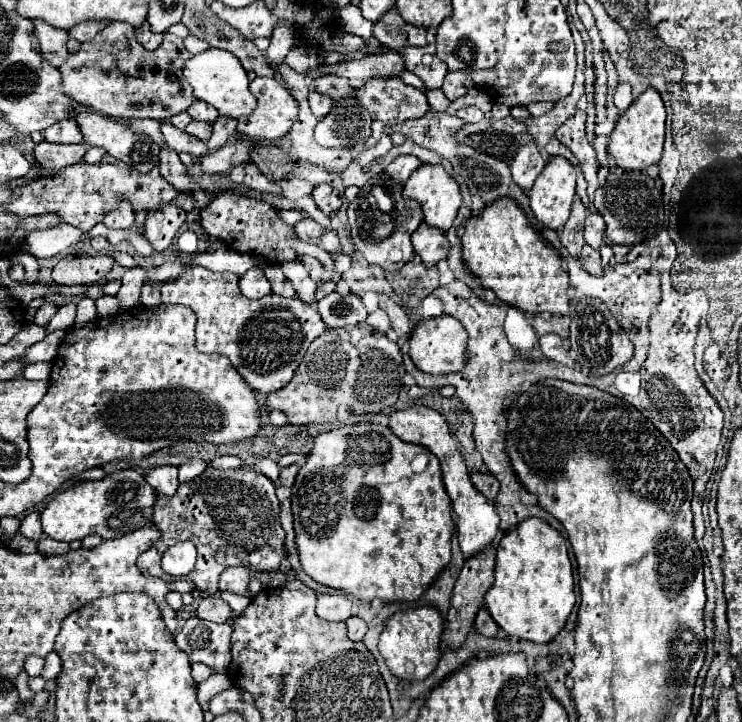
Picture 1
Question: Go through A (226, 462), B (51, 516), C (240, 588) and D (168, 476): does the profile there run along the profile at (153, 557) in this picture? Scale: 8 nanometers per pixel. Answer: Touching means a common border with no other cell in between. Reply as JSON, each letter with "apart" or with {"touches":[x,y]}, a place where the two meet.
{"A":{"touches":[225,470]},"B":{"touches":[152,508]},"C":{"touches":[226,569]},"D":{"touches":[169,495]}}

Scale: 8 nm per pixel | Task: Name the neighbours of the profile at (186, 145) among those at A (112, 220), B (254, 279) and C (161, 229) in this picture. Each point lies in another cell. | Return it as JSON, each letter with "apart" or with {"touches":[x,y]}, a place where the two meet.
{"A":"apart","B":"apart","C":"apart"}

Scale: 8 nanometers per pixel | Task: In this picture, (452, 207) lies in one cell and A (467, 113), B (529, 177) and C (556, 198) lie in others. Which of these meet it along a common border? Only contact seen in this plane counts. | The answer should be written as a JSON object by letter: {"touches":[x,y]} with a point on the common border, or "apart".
{"A":"apart","B":"apart","C":"apart"}

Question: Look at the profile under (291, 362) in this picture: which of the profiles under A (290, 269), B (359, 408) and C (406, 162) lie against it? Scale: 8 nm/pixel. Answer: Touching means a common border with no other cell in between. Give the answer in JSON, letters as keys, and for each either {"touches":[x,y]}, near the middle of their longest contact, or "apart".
{"A":{"touches":[304,300]},"B":{"touches":[299,363]},"C":"apart"}

